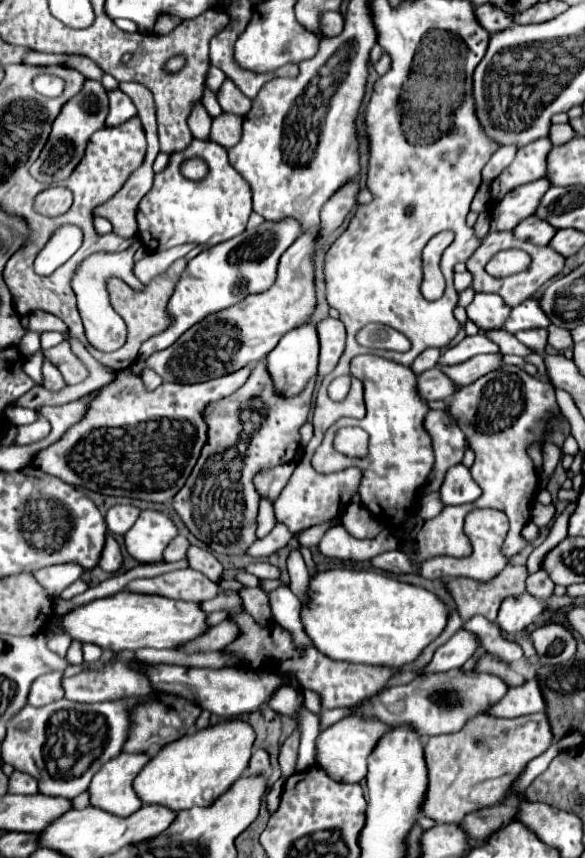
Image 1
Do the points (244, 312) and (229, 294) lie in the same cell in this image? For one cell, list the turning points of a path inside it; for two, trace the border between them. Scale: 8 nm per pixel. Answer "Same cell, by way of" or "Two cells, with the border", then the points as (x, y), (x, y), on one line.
Two cells, with the border (201, 322), (204, 318), (210, 317), (210, 314), (221, 312), (234, 304), (240, 303), (250, 294), (257, 294), (267, 290), (272, 284)

